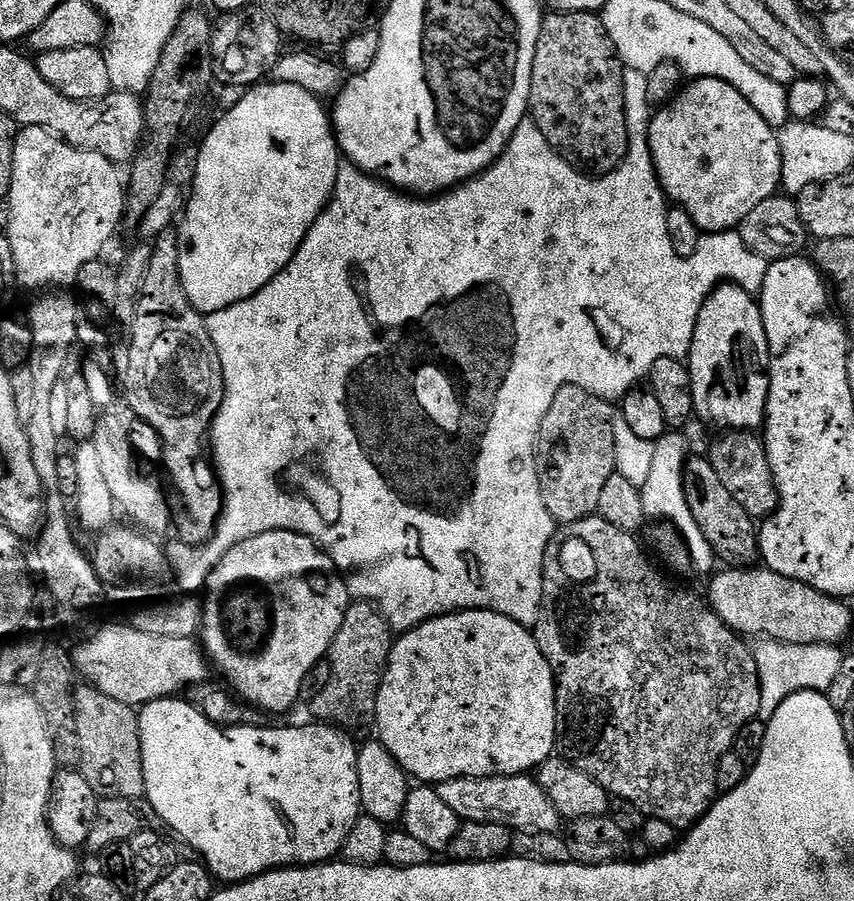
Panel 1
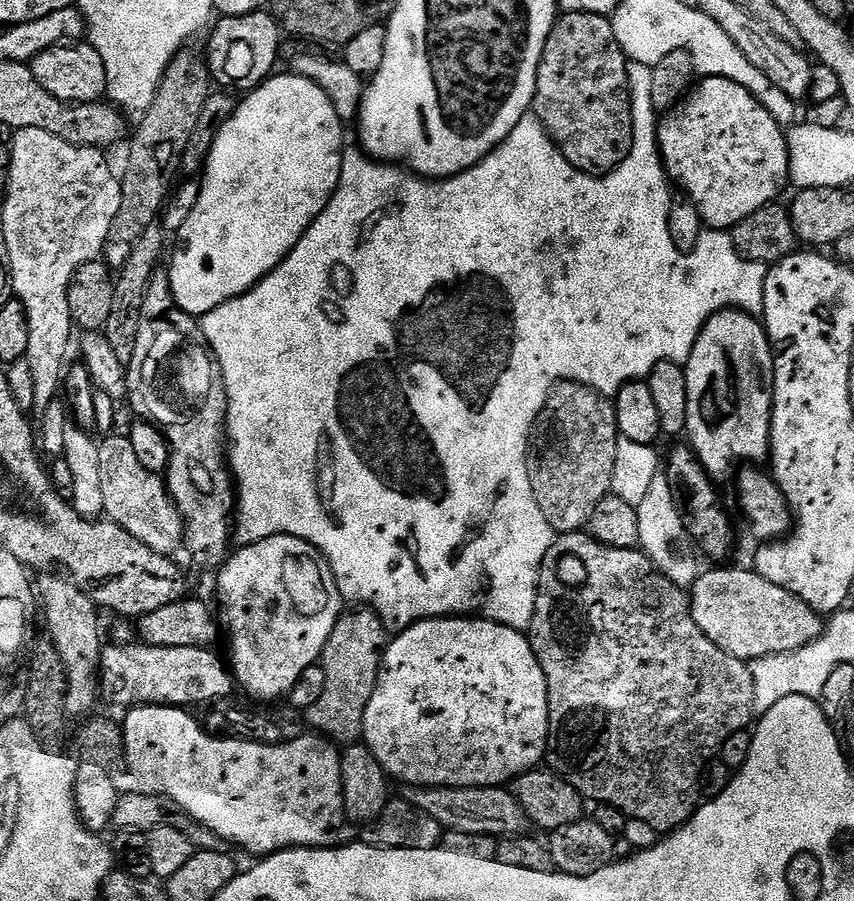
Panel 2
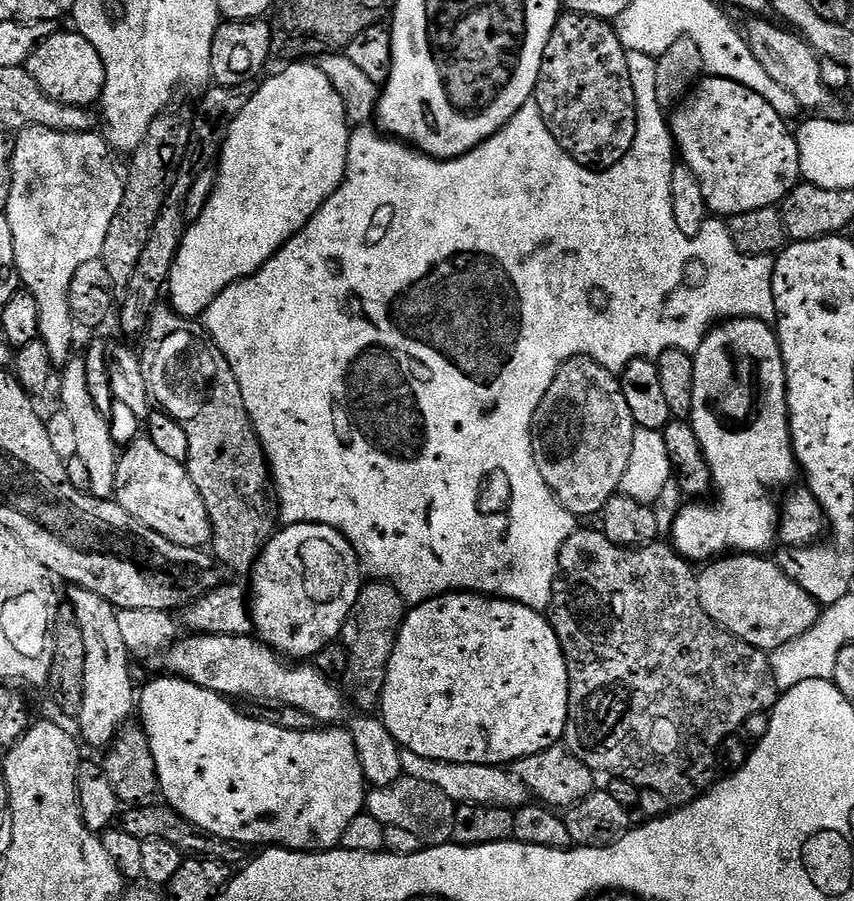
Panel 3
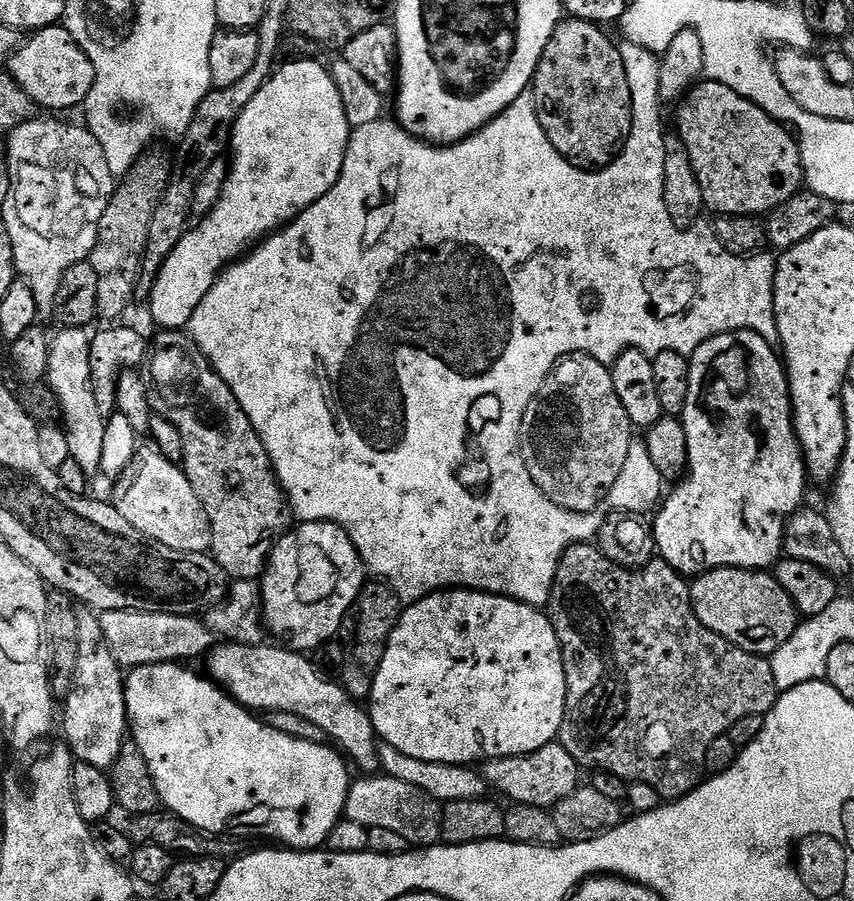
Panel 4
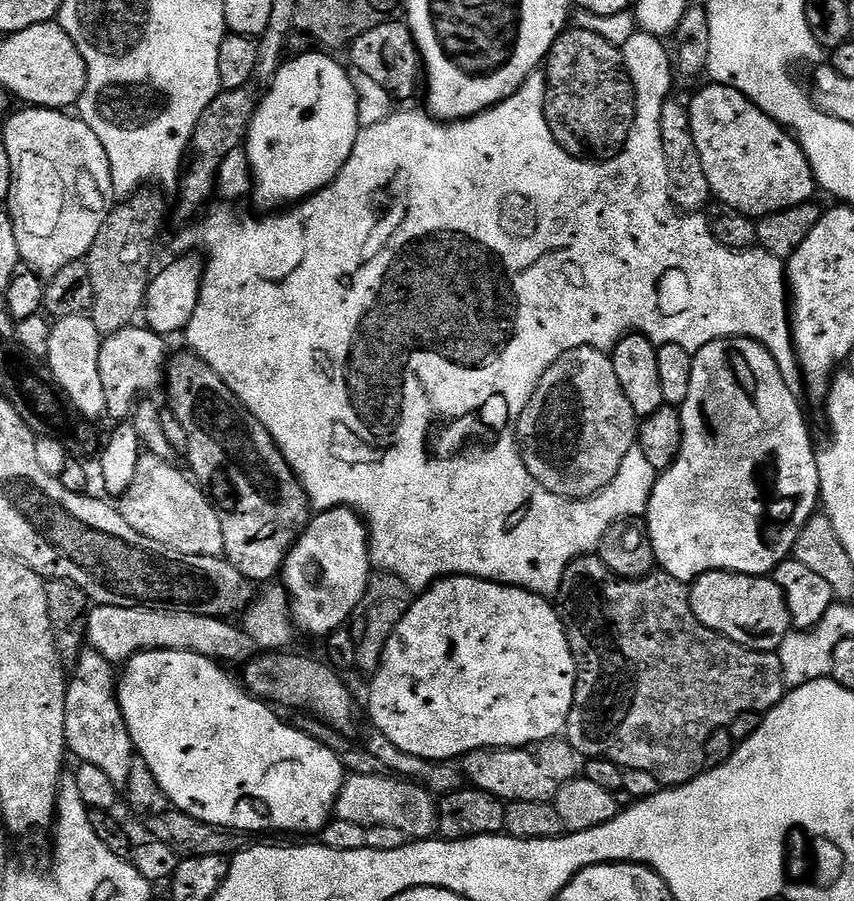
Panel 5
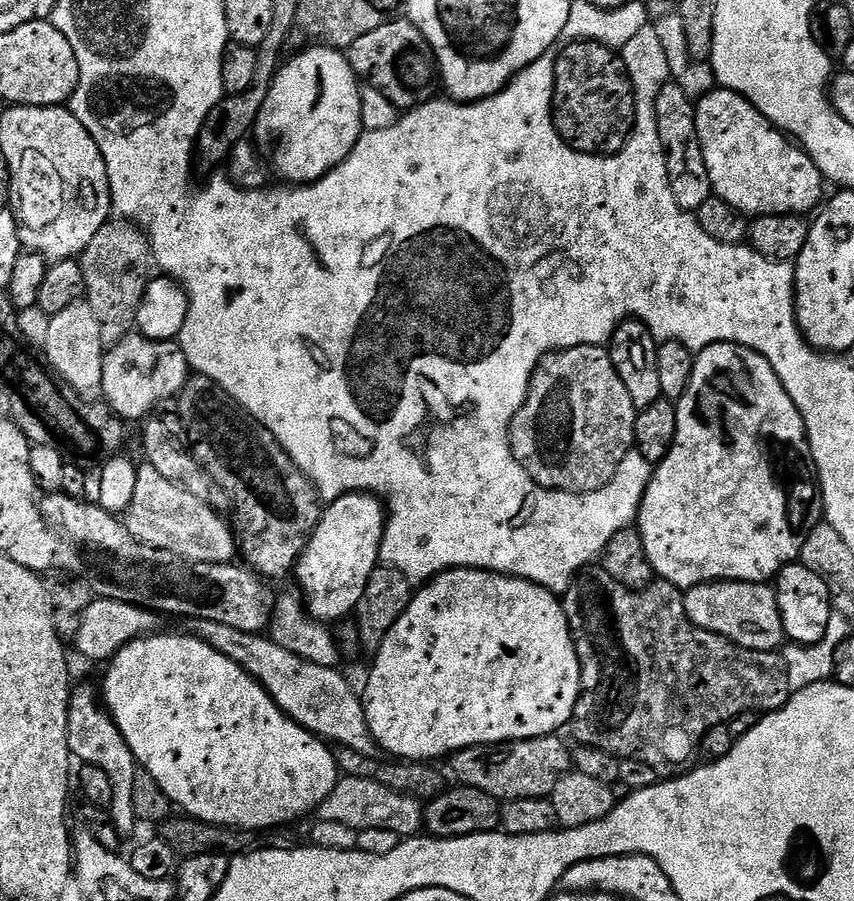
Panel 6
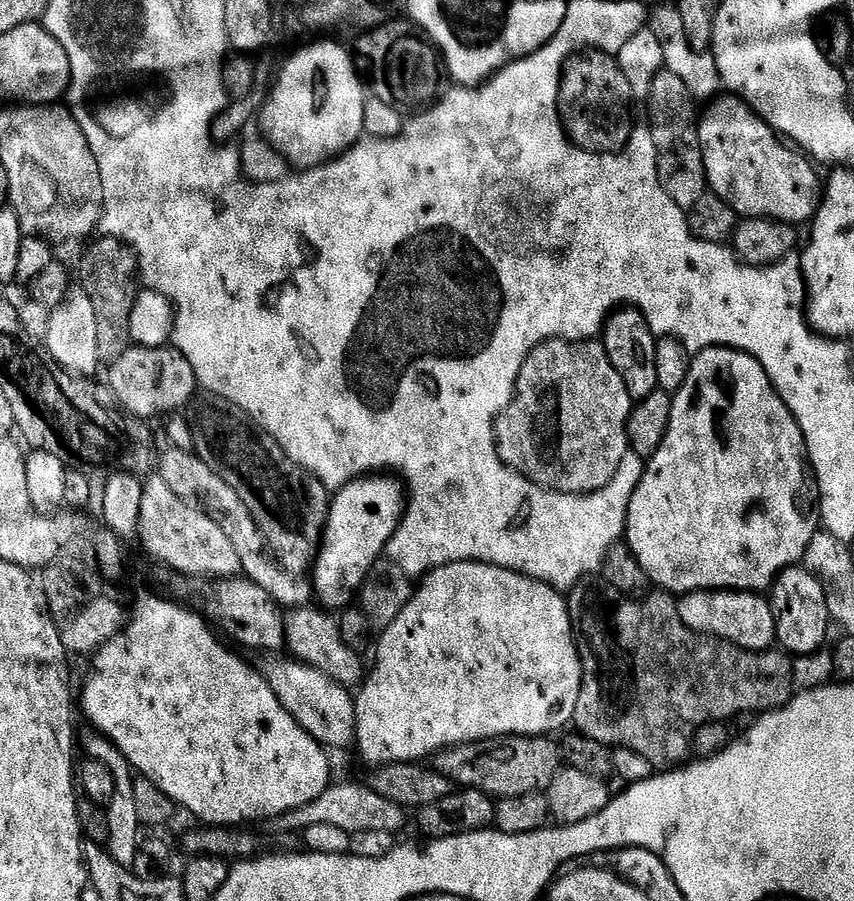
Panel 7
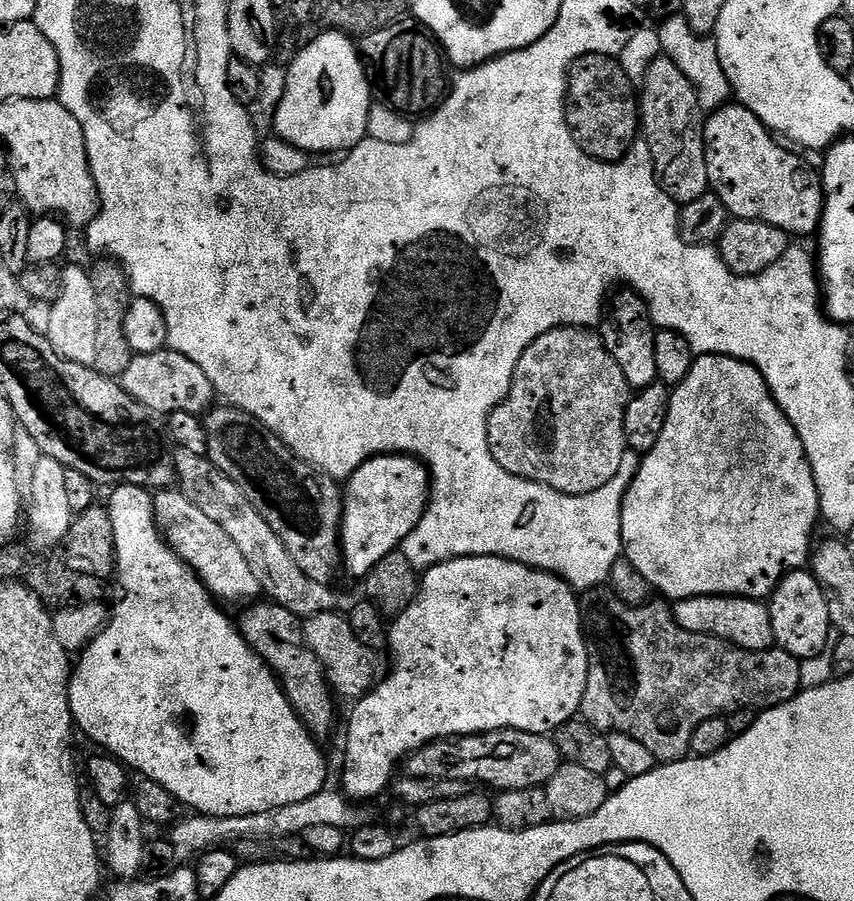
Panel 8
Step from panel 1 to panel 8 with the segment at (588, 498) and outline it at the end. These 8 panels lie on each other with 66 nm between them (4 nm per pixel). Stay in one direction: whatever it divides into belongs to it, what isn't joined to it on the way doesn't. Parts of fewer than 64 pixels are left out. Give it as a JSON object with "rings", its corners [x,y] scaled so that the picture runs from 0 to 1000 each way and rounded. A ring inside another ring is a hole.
{"rings":[[[650,364],[625,378],[607,397],[602,420],[593,442],[571,461],[571,494],[578,513],[597,526],[638,537],[658,548],[691,548],[728,517],[731,461],[738,432],[724,402],[707,386],[701,367],[692,364]]]}

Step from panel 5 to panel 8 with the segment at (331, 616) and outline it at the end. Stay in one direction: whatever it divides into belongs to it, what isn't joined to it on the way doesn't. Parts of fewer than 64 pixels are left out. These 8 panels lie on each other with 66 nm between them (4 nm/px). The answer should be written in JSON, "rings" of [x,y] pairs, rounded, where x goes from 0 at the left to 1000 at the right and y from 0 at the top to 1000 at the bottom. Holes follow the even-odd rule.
{"rings":[[[456,504],[453,506],[437,506],[413,528],[409,528],[405,541],[400,546],[403,556],[403,574],[398,576],[398,610],[400,614],[400,630],[412,639],[425,642],[433,637],[433,633],[452,615],[465,612],[472,605],[477,595],[489,584],[501,564],[504,554],[504,529],[501,521],[491,509],[477,504]]]}

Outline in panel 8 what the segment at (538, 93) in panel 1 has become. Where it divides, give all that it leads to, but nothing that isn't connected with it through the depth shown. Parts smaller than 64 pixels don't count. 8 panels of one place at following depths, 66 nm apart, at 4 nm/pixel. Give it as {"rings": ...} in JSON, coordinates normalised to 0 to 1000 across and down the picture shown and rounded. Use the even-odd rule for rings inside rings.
{"rings":[[[691,59],[671,69],[665,79],[660,130],[672,158],[677,158],[677,162],[691,175],[720,182],[734,171],[737,164],[746,159],[751,145],[749,127],[742,91],[731,81],[725,65]]]}

